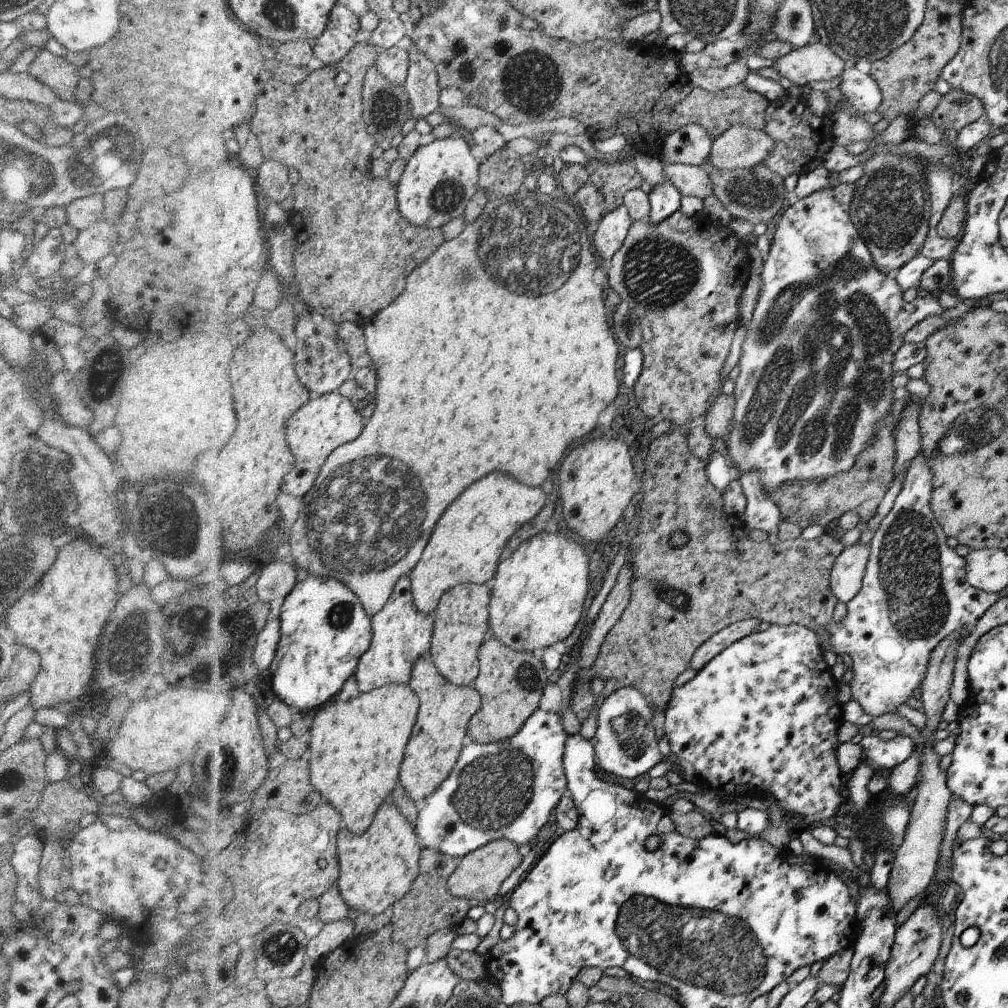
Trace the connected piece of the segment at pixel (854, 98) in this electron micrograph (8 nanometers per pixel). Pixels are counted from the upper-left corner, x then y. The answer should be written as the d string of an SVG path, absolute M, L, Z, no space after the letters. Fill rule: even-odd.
M862 59L854 65L846 65L838 87L854 110L873 118L882 97L877 81L869 74L871 64Z

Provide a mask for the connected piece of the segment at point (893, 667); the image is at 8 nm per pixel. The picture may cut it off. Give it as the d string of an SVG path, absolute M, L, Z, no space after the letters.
M920 454L912 461L909 471L905 474L900 493L896 496L894 505L890 512L882 520L879 528L875 530L873 538L869 542L869 557L865 568L865 573L862 579L862 586L860 592L846 603L847 612L844 619L840 622L835 622L832 619L826 626L825 631L829 636L829 646L836 650L836 652L847 653L853 662L854 676L849 684L851 690L851 700L856 700L862 707L866 714L870 714L871 718L879 717L886 713L896 713L896 708L903 702L906 703L908 698L912 697L914 689L920 682L925 680L926 673L928 672L929 658L933 654L933 650L940 644L942 639L954 631L962 629L965 634L962 636L963 640L969 635L969 632L975 627L978 619L999 599L998 594L987 593L983 590L978 590L969 583L968 575L966 574L966 561L965 557L959 556L953 548L950 548L946 543L945 531L941 527L941 523L933 513L931 506L933 496L933 471L929 467L929 459L925 455Z

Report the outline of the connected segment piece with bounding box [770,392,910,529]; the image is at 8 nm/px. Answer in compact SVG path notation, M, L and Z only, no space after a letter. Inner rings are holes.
M902 392L897 405L894 406L895 414L890 414L884 421L877 425L877 434L871 446L858 456L858 462L848 473L840 473L828 477L824 481L802 481L779 489L770 495L771 500L777 504L781 518L798 525L801 529L814 524L823 527L840 518L848 511L857 512L860 520L870 520L876 513L880 500L888 492L894 480L895 463L895 424L901 419L901 412L910 400L910 394Z

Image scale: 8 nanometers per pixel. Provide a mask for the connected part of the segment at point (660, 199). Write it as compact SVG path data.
M669 180L653 188L649 194L648 220L650 224L657 225L679 209L682 196Z

